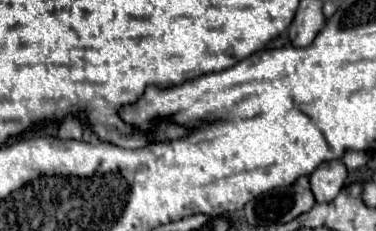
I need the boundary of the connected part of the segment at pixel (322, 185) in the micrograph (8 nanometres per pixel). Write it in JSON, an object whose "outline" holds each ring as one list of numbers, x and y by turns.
{"outline":[[338,159,338,161,326,161,322,163,312,175,310,175,310,185,312,185,312,193,316,197,318,203,322,201,332,201,340,189,344,187,344,181,348,177,346,165]]}

